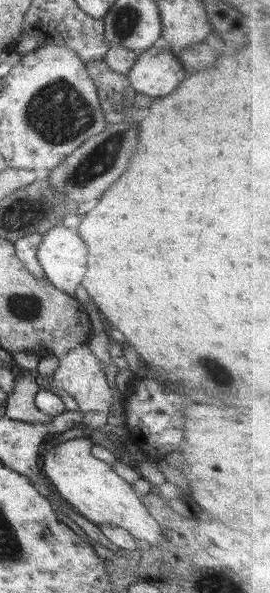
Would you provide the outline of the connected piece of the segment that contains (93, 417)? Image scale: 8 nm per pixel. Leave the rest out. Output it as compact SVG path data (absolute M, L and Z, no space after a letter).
M88 343L81 344L69 349L67 354L61 354L58 369L52 374L53 386L63 388L71 398L74 398L83 413L84 424L93 429L99 429L107 423L110 416L111 404L113 404L113 393L107 383L104 364L93 355Z

